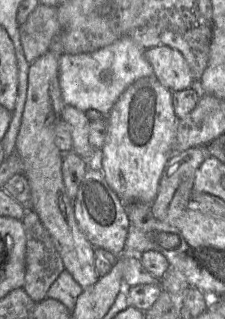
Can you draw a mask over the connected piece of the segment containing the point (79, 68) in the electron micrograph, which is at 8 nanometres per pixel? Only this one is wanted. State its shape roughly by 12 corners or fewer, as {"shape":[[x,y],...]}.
{"shape":[[123,36],[62,54],[63,102],[107,116],[128,86],[154,76]]}

